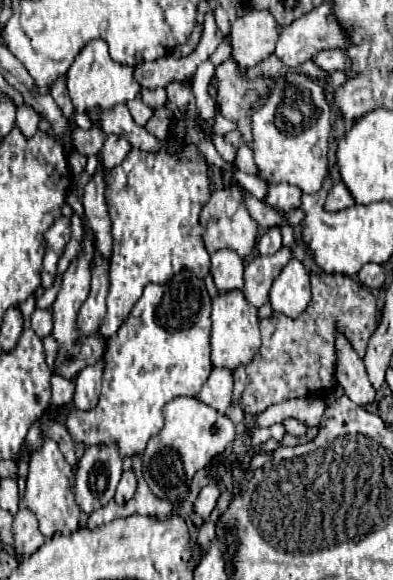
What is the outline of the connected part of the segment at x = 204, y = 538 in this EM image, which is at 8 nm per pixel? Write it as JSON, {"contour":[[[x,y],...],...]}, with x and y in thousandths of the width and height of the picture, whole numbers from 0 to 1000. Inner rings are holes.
{"contour":[[[522,900],[511,910],[506,910],[506,924],[501,924],[501,941],[511,948],[527,948],[537,931],[552,924],[552,907],[547,900]]]}

